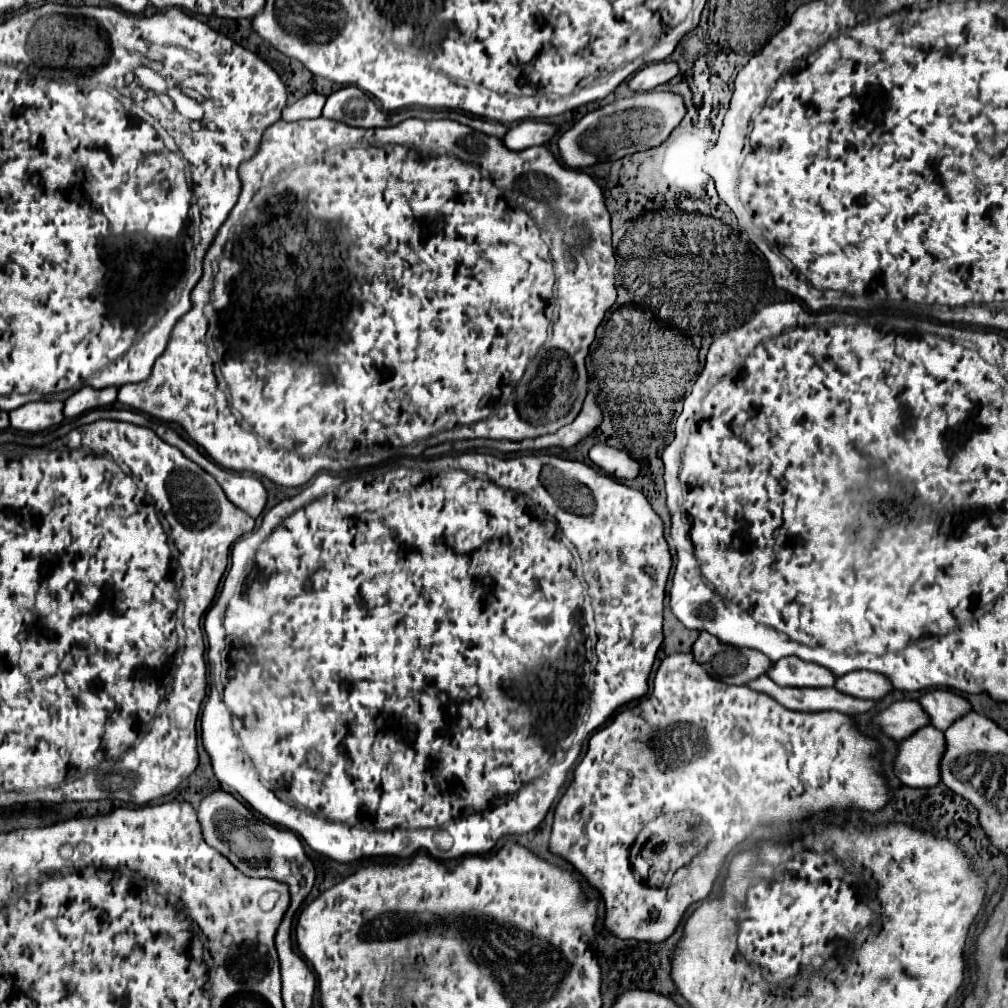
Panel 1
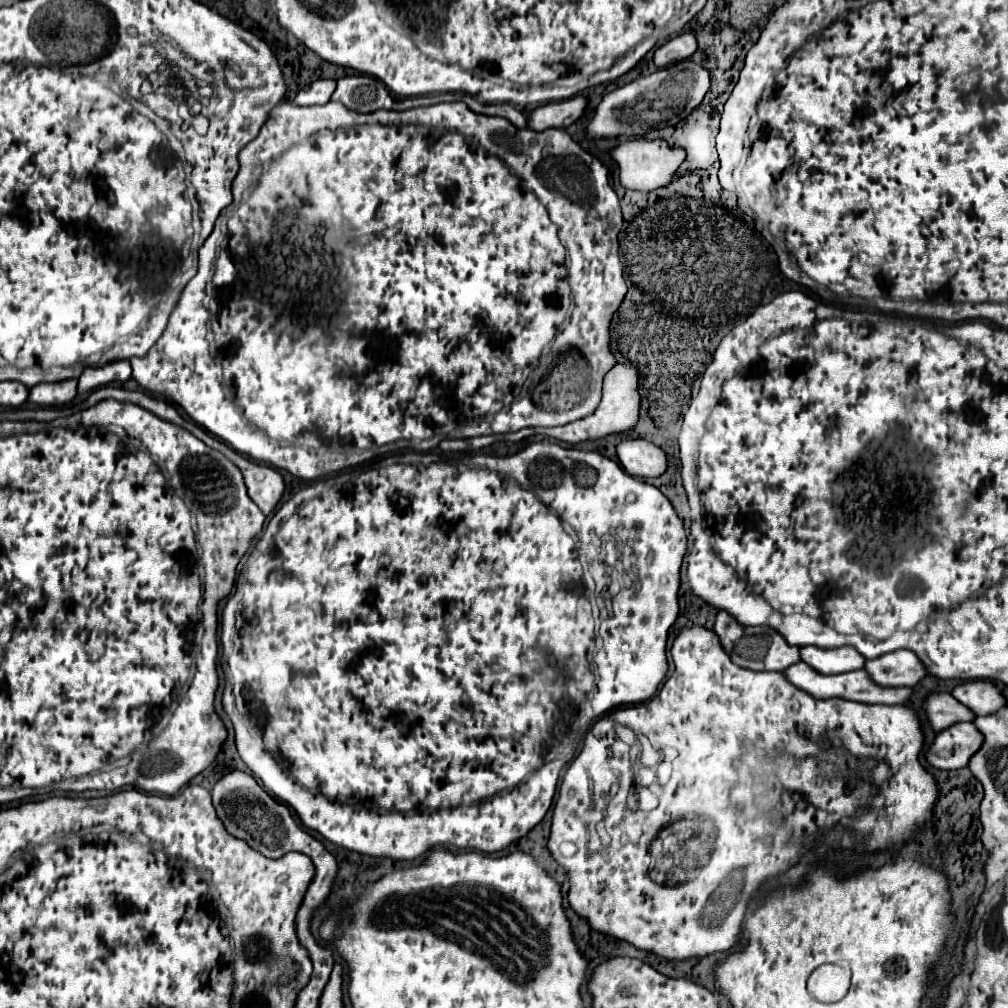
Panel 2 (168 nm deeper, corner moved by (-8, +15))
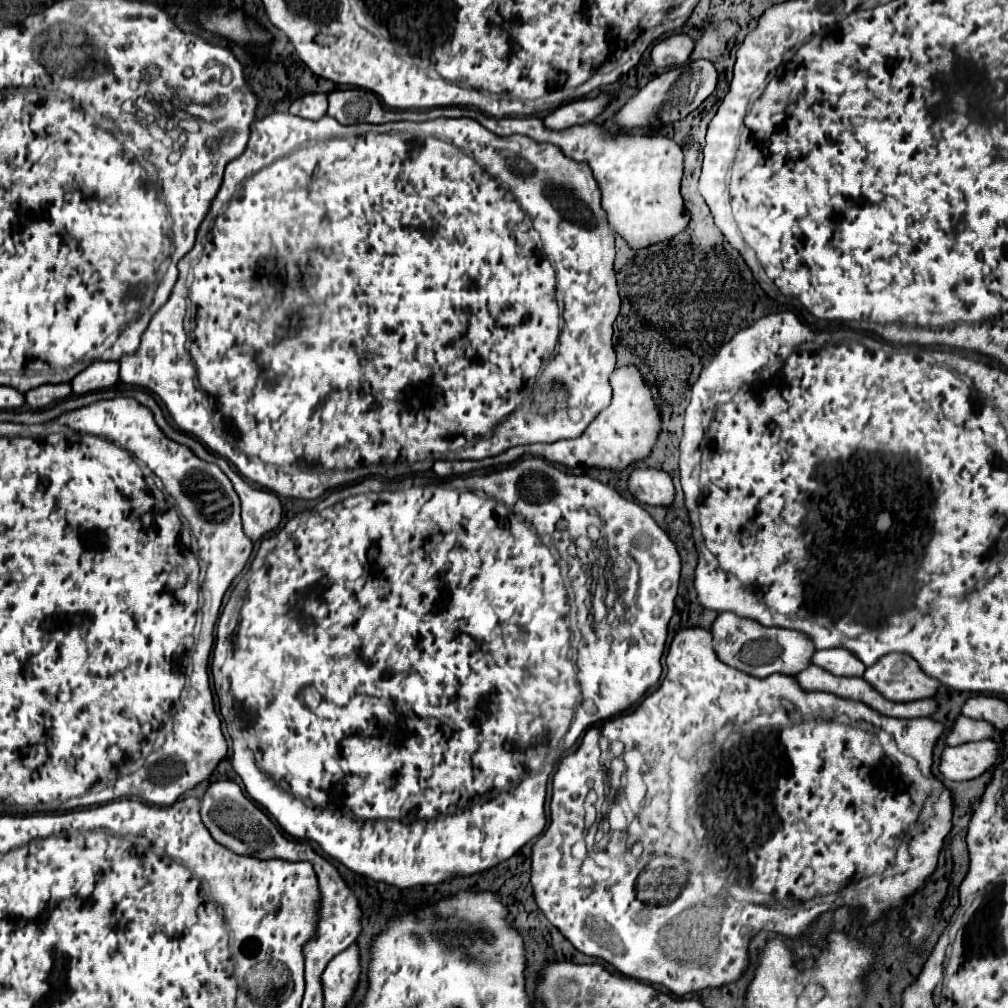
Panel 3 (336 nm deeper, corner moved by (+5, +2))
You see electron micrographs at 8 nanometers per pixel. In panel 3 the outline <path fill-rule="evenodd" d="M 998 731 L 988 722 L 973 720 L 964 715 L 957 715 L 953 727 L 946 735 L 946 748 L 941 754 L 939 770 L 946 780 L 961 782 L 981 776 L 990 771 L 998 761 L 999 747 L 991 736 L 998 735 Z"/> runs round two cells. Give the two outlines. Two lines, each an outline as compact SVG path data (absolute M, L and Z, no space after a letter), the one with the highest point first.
M957 715L956 719L954 719L953 727L946 735L945 744L955 747L959 746L959 744L964 744L964 742L988 740L991 736L998 734L998 731L993 726L990 726L988 722Z
M992 738L946 746L941 754L939 770L946 780L961 782L990 771L998 761L999 747Z

